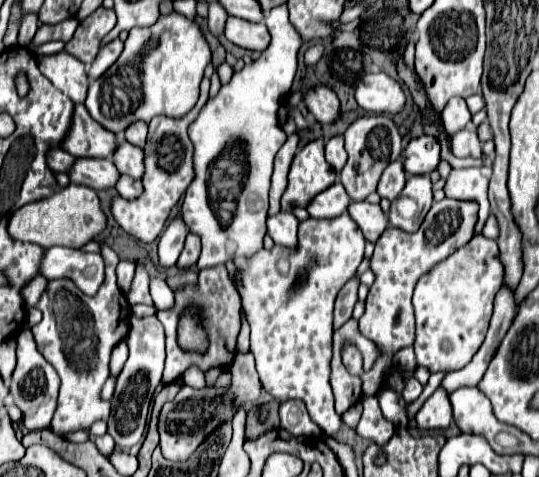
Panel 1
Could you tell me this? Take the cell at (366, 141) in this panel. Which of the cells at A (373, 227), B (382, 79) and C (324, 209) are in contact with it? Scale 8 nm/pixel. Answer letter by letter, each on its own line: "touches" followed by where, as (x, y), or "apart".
A: touches (358, 200)
B: touches (378, 113)
C: touches (344, 189)

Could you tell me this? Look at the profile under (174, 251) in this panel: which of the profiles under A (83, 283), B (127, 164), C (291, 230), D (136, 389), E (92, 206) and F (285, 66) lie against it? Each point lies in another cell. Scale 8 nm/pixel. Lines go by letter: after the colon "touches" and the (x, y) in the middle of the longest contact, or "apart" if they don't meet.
A: apart
B: apart
C: apart
D: apart
E: apart
F: touches (185, 222)

